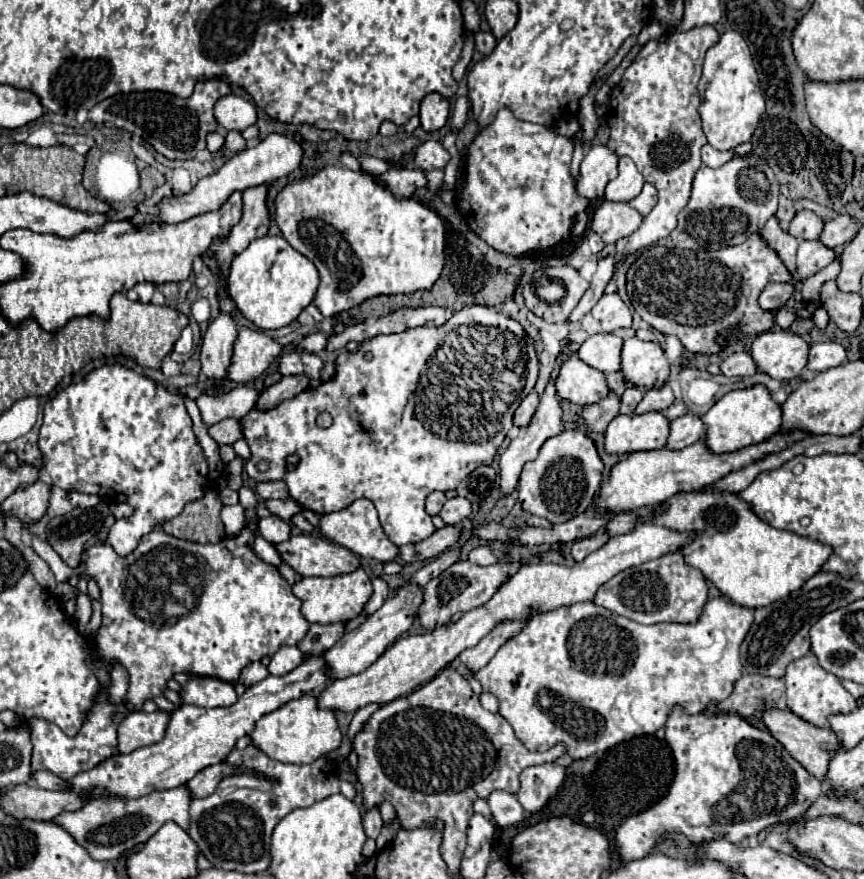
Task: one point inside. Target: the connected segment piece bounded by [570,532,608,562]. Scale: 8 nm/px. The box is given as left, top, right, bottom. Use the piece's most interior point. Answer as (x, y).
(580, 549)

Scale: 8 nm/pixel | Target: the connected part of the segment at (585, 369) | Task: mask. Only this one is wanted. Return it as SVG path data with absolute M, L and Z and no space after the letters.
M578 356L562 362L556 378L556 390L560 398L578 406L598 402L604 398L604 394L608 394L608 388L604 386L604 374L590 368Z

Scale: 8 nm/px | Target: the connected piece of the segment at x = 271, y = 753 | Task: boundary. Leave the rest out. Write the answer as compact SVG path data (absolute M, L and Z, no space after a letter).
M304 696L300 700L286 702L284 706L280 706L274 712L264 714L256 722L256 728L252 730L250 740L252 740L252 746L262 750L272 760L288 762L288 764L308 764L324 754L336 750L340 746L342 734L338 730L334 712L316 708L316 698Z

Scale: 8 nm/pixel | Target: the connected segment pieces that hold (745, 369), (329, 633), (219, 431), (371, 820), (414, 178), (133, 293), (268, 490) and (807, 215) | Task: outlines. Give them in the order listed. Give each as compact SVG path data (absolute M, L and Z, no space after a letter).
M734 352L720 362L720 370L724 376L750 376L758 368L748 352Z
M346 622L334 624L310 624L308 634L298 642L298 648L304 654L318 654L332 648L344 636Z
M224 418L218 424L210 426L208 432L218 444L234 444L238 438L242 438L242 428L236 418Z
M370 808L366 814L364 814L364 832L368 838L376 838L382 830L382 816L380 816L380 810L378 808Z
M386 170L380 176L380 182L396 194L396 198L410 198L416 188L422 188L428 184L426 174L422 170Z
M138 282L134 288L130 288L126 292L126 296L130 300L140 300L140 302L148 302L152 298L152 292L154 292L154 284L152 282Z
M284 480L280 482L268 482L268 484L258 484L258 494L268 500L268 498L288 498L288 486Z
M800 210L800 212L792 218L792 222L788 224L786 234L794 236L794 238L798 238L798 240L814 240L814 238L820 236L820 230L822 230L822 228L824 228L824 224L822 224L822 220L820 220L814 212L810 212L810 210Z

